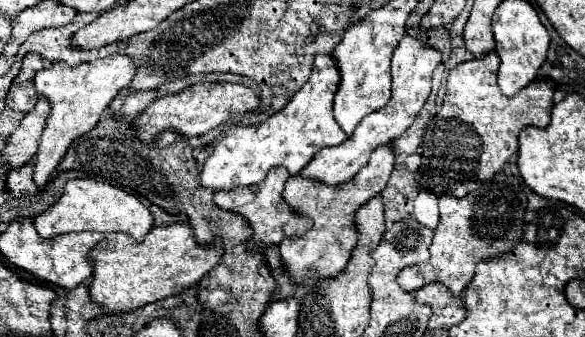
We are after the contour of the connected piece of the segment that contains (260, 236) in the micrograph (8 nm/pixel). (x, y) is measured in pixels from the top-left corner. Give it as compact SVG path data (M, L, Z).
M272 167L268 171L268 177L258 183L258 185L250 185L250 187L236 187L236 189L220 189L214 193L214 203L220 209L228 209L234 213L240 213L248 219L254 237L250 241L250 249L254 247L266 247L266 245L278 245L282 239L294 239L298 235L304 235L306 229L310 227L310 217L294 211L282 197L284 191L284 183L288 179L288 171L286 167Z

